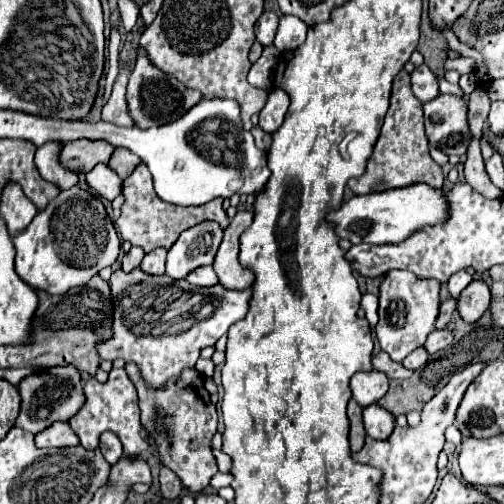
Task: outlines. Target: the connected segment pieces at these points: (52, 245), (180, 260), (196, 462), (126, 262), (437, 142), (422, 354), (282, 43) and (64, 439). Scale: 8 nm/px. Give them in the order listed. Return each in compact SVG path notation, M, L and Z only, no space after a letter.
M79 187L61 191L47 209L35 215L25 231L13 237L13 243L17 249L17 275L33 289L45 289L51 295L61 295L73 287L85 285L103 267L115 263L121 245L115 225L107 217L99 197Z
M203 221L185 229L167 253L167 275L183 279L189 271L211 265L223 239L223 229L215 221Z
M127 363L125 371L139 393L141 423L155 437L155 441L159 441L163 465L173 469L189 491L201 491L207 487L211 477L219 471L211 449L211 439L217 433L217 411L215 405L211 405L207 389L203 387L203 375L197 373L197 369L185 369L177 383L153 391L141 381L135 365Z
M132 246L131 251L123 255L123 261L121 261L121 267L123 267L125 271L131 271L131 269L139 267L139 265L141 265L144 255L145 253L143 249L141 249L141 247Z
M437 95L433 101L423 105L423 111L425 111L425 133L429 145L439 149L445 147L447 155L461 157L469 145L465 99L453 95Z
M417 347L415 351L411 351L405 359L403 359L403 365L407 367L407 369L421 369L425 363L427 363L427 359L429 359L429 355L427 355L427 351L423 349L423 347Z
M283 15L279 21L279 29L277 29L273 45L279 51L291 51L301 47L305 43L305 37L307 37L307 25L299 17Z
M53 423L35 435L37 447L73 447L79 439L67 423Z

